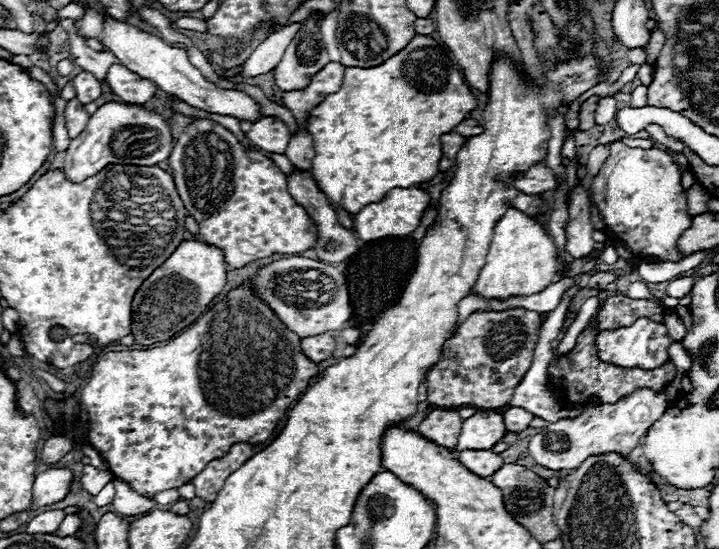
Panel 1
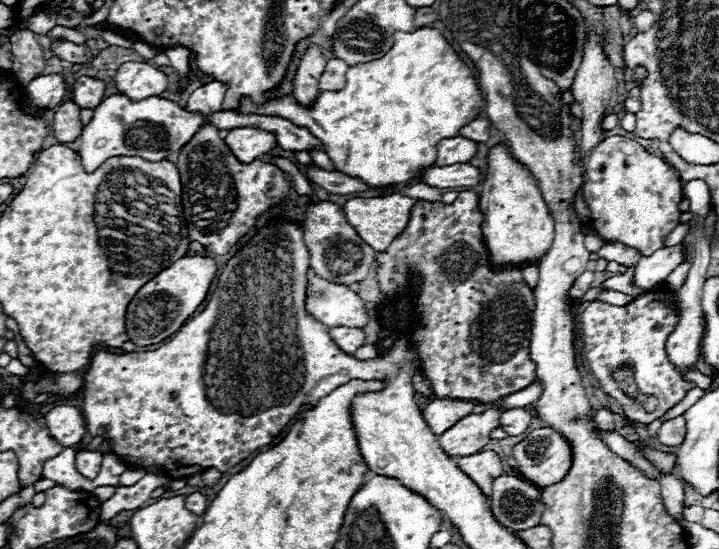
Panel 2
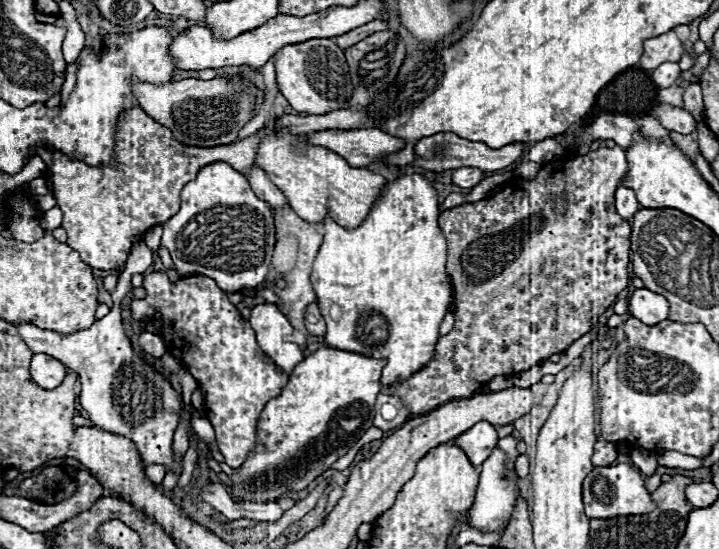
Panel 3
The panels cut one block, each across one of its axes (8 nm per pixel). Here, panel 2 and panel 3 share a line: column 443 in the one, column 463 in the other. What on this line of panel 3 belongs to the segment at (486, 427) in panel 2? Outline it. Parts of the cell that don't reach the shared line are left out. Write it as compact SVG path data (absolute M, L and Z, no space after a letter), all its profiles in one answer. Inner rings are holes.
M478 422L474 428L460 434L452 442L464 448L464 452L468 454L468 458L470 458L470 462L474 466L480 466L484 460L488 460L488 456L496 448L498 432L496 432L496 428L492 424Z

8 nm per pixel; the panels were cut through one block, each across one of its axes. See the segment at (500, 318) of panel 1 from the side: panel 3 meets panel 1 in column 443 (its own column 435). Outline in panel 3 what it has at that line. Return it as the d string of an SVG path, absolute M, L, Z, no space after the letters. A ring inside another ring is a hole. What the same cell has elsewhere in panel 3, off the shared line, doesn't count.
M620 146L600 148L596 152L588 152L586 156L576 156L574 160L562 164L562 196L560 196L560 164L544 164L534 180L524 182L522 190L520 188L514 190L514 180L512 180L500 192L496 192L480 202L460 204L450 210L444 210L440 214L438 224L448 242L446 272L450 274L450 280L454 286L454 318L456 318L456 322L454 322L452 332L438 340L434 358L420 372L416 372L416 376L406 380L404 384L398 384L396 388L390 388L390 394L398 396L414 414L424 414L424 412L430 412L432 408L438 408L440 404L444 404L448 400L458 400L460 396L472 396L476 392L476 382L484 384L484 382L492 380L494 376L512 376L512 374L526 372L534 364L548 360L552 354L562 354L564 350L568 350L570 344L574 344L578 338L582 338L596 324L598 316L602 316L610 308L610 304L616 300L616 296L628 286L628 270L626 268L630 262L632 226L630 226L630 222L620 220L620 216L616 216L616 208L614 208L614 192L626 172L628 172L628 162L626 162L624 148L620 148ZM546 182L550 182L550 188L546 186ZM556 198L566 200L564 208L560 202L556 202ZM556 208L560 208L562 212L556 212Z

